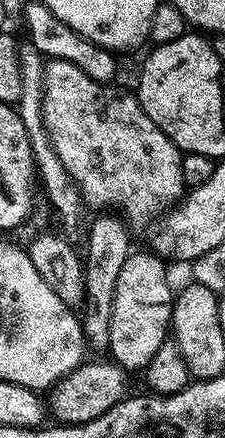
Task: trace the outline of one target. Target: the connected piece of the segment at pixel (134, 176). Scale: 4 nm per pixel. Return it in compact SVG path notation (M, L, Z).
M47 59L45 64L46 71L41 73L45 81L43 116L56 154L82 192L82 199L91 209L98 208L94 210L106 210L109 209L106 208L109 204L118 204L131 225L149 225L183 195L183 153L166 137L164 130L160 130L160 126L156 126L156 122L144 114L137 95L130 93L129 96L128 93L113 88L113 83L101 84L88 78L88 74L84 74L84 70L77 66L72 66L72 62Z

